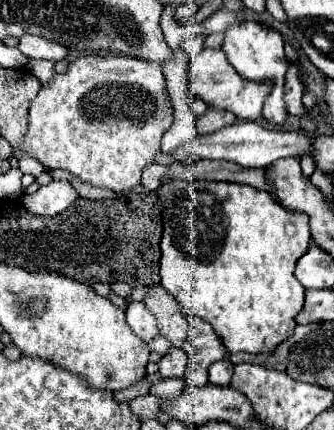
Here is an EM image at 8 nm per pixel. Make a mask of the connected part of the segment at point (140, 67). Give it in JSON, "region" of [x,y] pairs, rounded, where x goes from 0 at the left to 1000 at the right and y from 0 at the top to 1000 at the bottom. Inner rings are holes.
{"region":[[[254,130],[254,135],[213,144],[207,163],[195,172],[171,172],[153,195],[123,205],[123,214],[111,219],[111,228],[99,233],[99,242],[87,251],[87,302],[81,302],[75,330],[63,335],[63,349],[111,363],[135,391],[183,391],[183,395],[201,395],[207,405],[219,405],[225,414],[243,414],[249,423],[266,423],[278,433],[308,433],[308,437],[332,437],[344,447],[368,447],[368,442],[404,437],[422,423],[422,395],[446,377],[458,377],[464,358],[482,353],[476,349],[482,316],[506,302],[512,288],[518,288],[518,247],[500,223],[482,149],[434,144],[434,140],[410,140],[410,135],[386,135],[386,130]]]}

